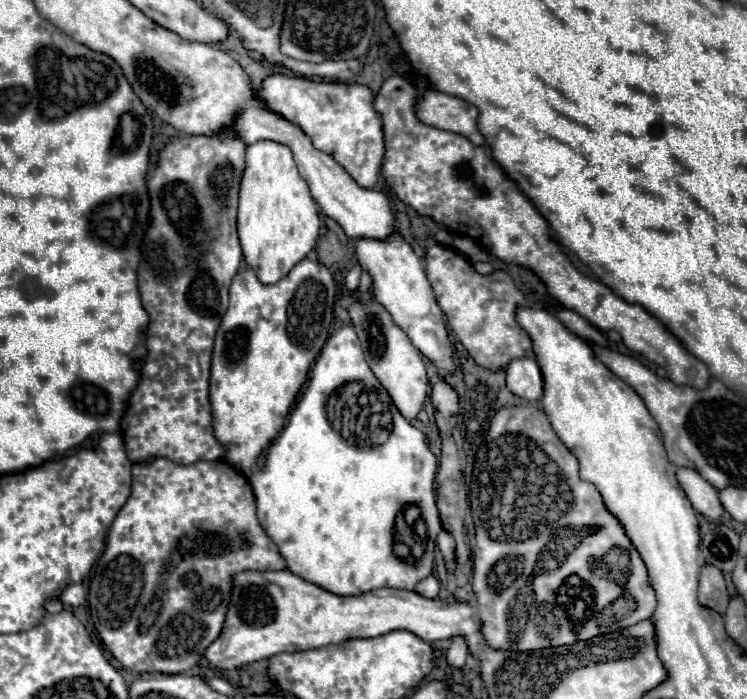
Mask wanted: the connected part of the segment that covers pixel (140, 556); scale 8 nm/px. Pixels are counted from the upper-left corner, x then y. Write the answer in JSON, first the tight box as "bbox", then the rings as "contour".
{"bbox":[90,458,286,674],"contour":[[[160,458],[152,464],[134,464],[132,474],[132,494],[108,530],[102,568],[90,582],[90,616],[104,646],[124,668],[148,674],[188,672],[220,634],[232,576],[240,570],[284,570],[286,564],[256,518],[250,482],[224,460],[178,466]]]}

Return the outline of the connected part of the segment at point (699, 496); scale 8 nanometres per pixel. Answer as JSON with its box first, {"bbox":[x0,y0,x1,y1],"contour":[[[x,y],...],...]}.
{"bbox":[676,468,724,522],"contour":[[[676,468],[676,478],[698,514],[712,522],[722,518],[724,508],[718,500],[716,488],[708,480],[702,480],[702,476],[698,476],[692,468]]]}

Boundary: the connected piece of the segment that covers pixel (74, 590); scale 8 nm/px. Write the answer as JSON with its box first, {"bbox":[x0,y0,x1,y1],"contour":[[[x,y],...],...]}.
{"bbox":[60,584,86,608],"contour":[[[70,584],[70,586],[66,586],[64,592],[60,594],[60,602],[62,602],[66,608],[84,606],[84,604],[86,604],[86,592],[84,592],[82,584]]]}

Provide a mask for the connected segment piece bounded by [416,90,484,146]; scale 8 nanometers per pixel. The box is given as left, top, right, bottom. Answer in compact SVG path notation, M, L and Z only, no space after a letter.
M428 90L416 100L416 116L420 122L466 136L470 142L484 146L484 136L476 128L478 110L462 98Z

